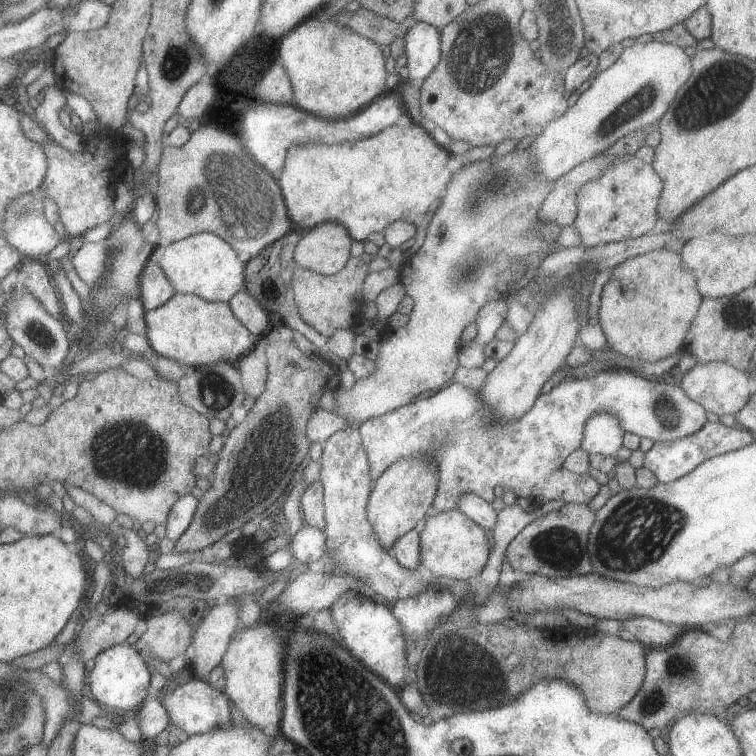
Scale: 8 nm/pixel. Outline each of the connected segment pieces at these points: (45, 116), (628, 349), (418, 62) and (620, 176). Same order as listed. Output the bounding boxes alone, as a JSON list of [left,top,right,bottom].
[[33,85,70,138],[599,247,704,363],[404,22,442,83],[573,155,664,247]]

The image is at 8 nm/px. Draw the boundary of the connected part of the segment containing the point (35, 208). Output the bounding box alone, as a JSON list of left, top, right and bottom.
[4,193,65,258]

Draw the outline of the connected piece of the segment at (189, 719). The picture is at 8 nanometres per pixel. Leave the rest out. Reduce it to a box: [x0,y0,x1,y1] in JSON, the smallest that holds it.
[158,678,234,735]

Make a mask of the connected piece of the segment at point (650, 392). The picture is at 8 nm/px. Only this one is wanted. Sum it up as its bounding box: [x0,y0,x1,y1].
[361,368,706,512]

